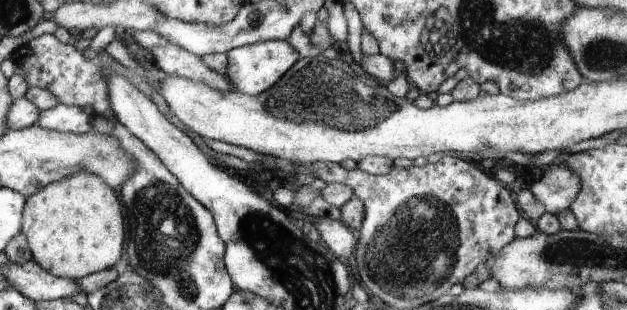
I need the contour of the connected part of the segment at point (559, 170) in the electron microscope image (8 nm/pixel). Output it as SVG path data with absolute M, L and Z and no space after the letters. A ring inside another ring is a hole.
M564 162L546 167L543 176L530 186L530 192L544 204L548 213L558 216L560 212L570 209L580 188L580 176L568 170Z

